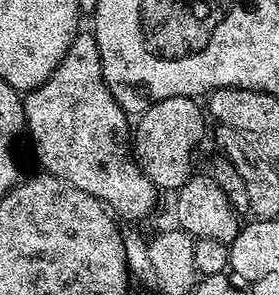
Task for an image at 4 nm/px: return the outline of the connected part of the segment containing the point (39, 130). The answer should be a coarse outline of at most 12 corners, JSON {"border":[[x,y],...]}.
{"border":[[78,31],[23,100],[44,172],[118,218],[159,190],[126,138],[99,43]]}

